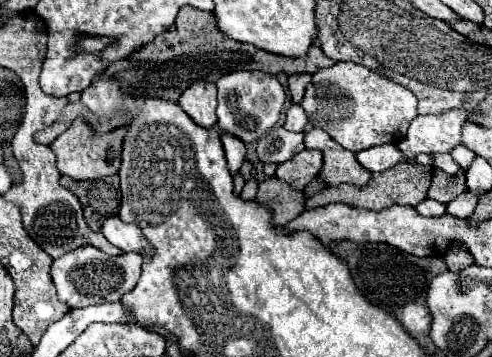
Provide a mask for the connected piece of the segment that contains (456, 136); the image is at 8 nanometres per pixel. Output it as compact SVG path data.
M450 110L438 116L416 116L408 128L408 134L398 142L398 148L408 160L420 152L450 152L456 144L460 144L460 130L466 116L468 110Z

